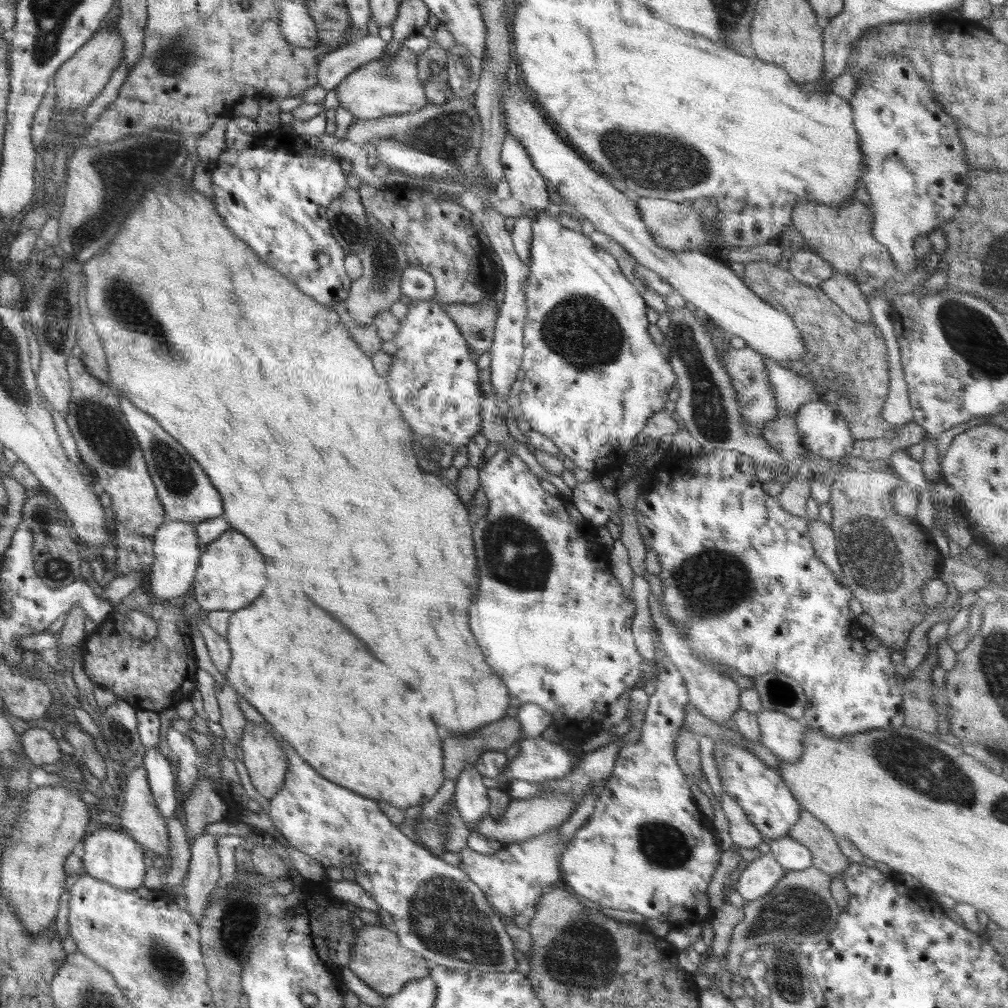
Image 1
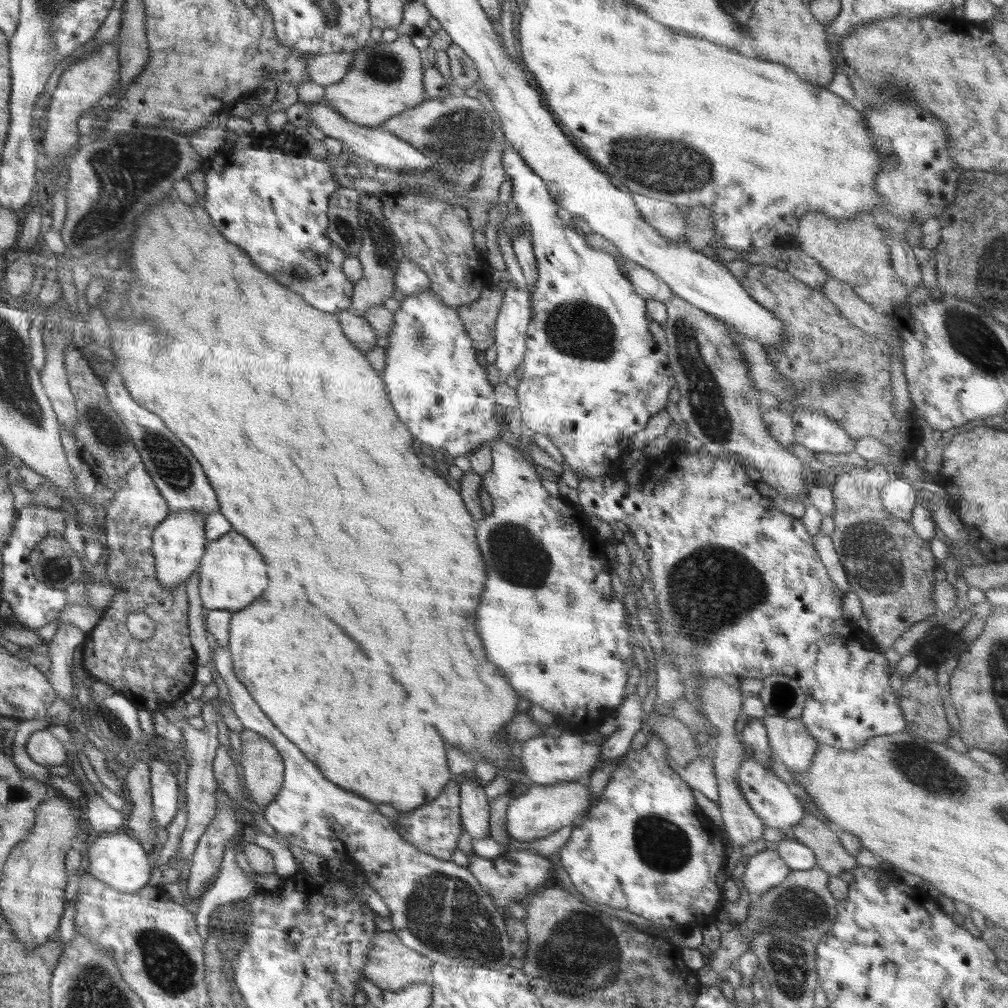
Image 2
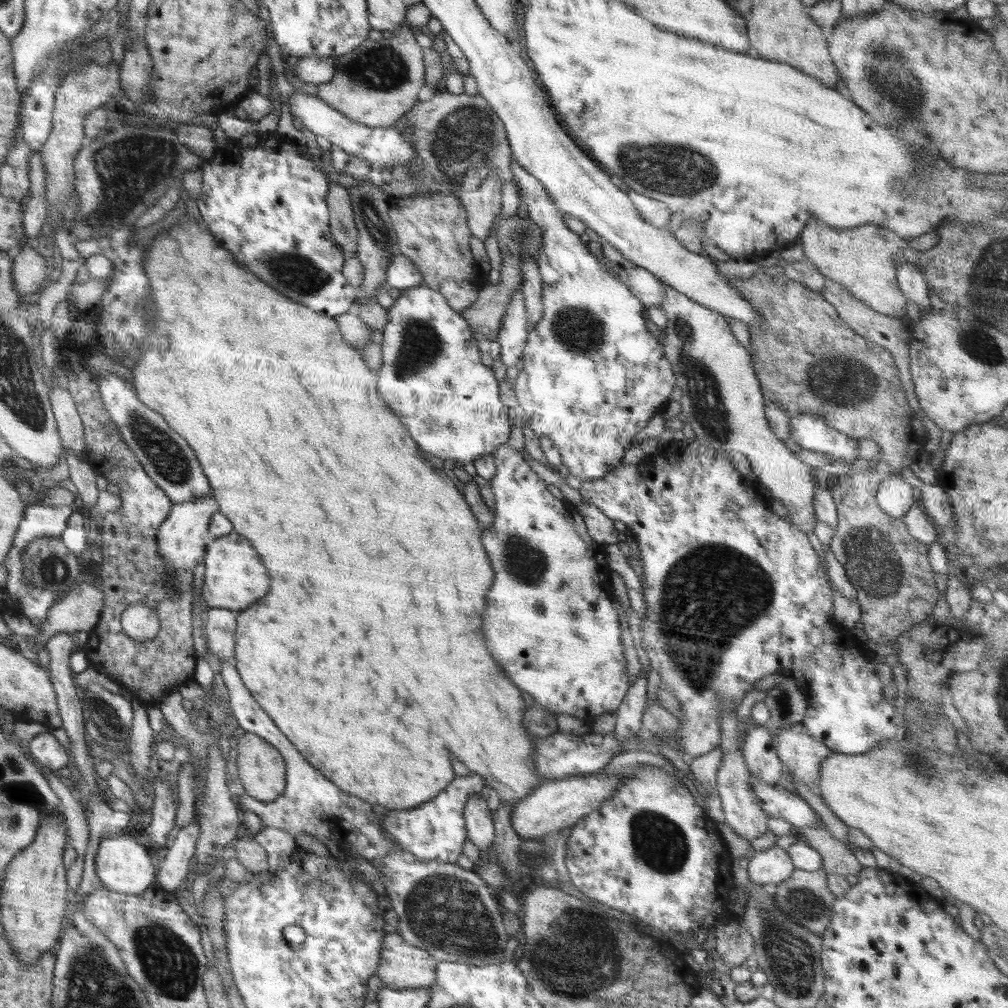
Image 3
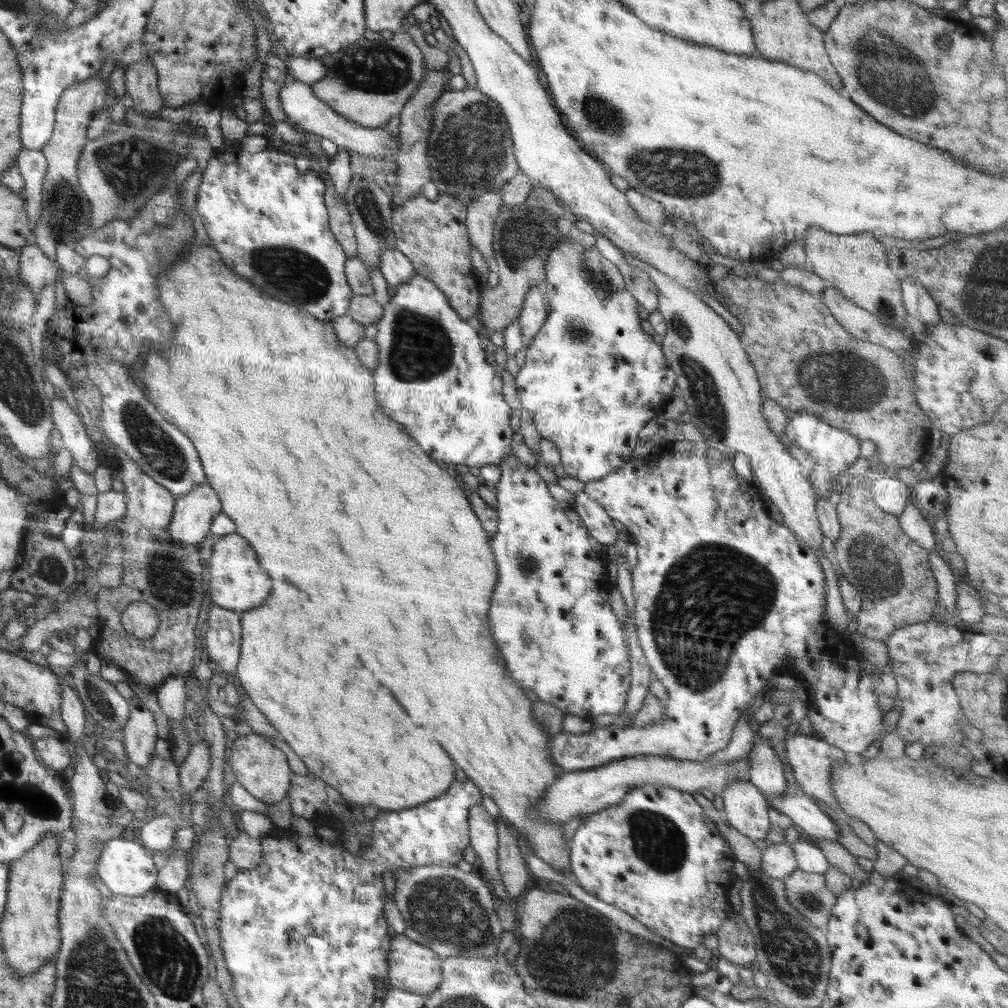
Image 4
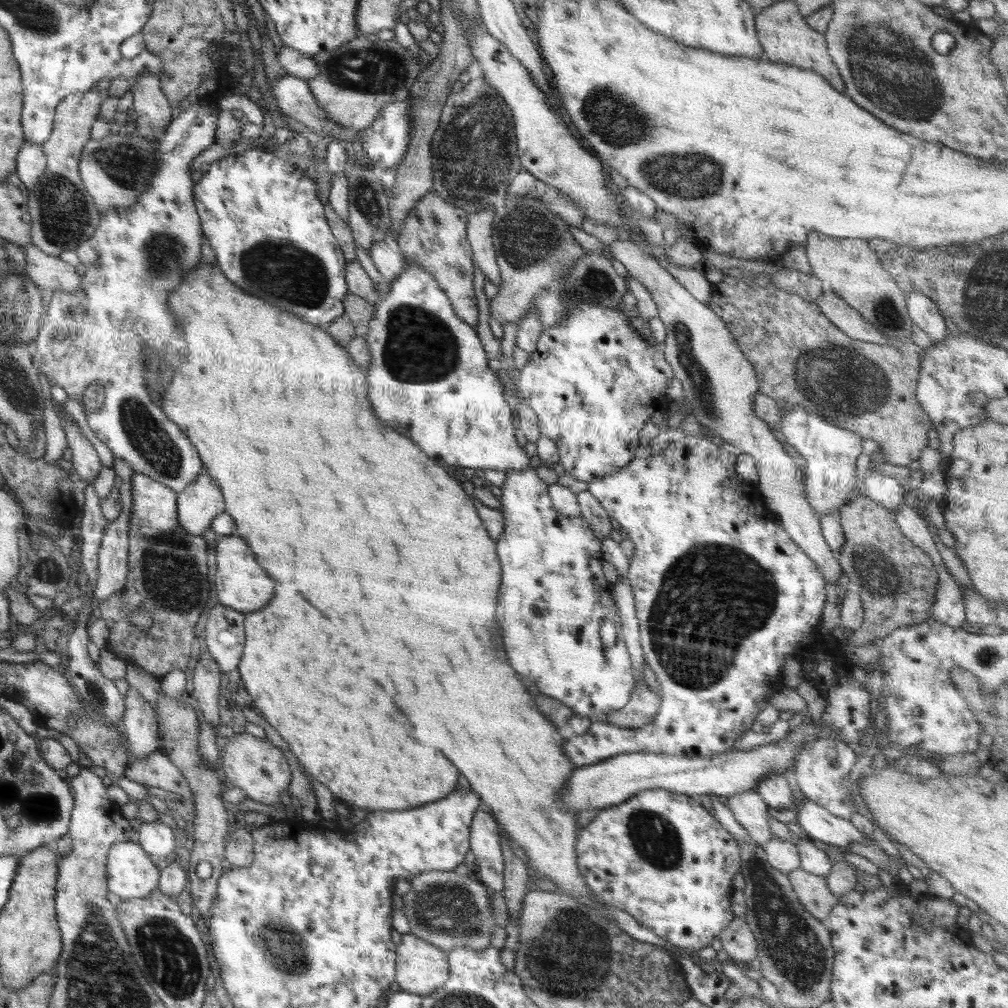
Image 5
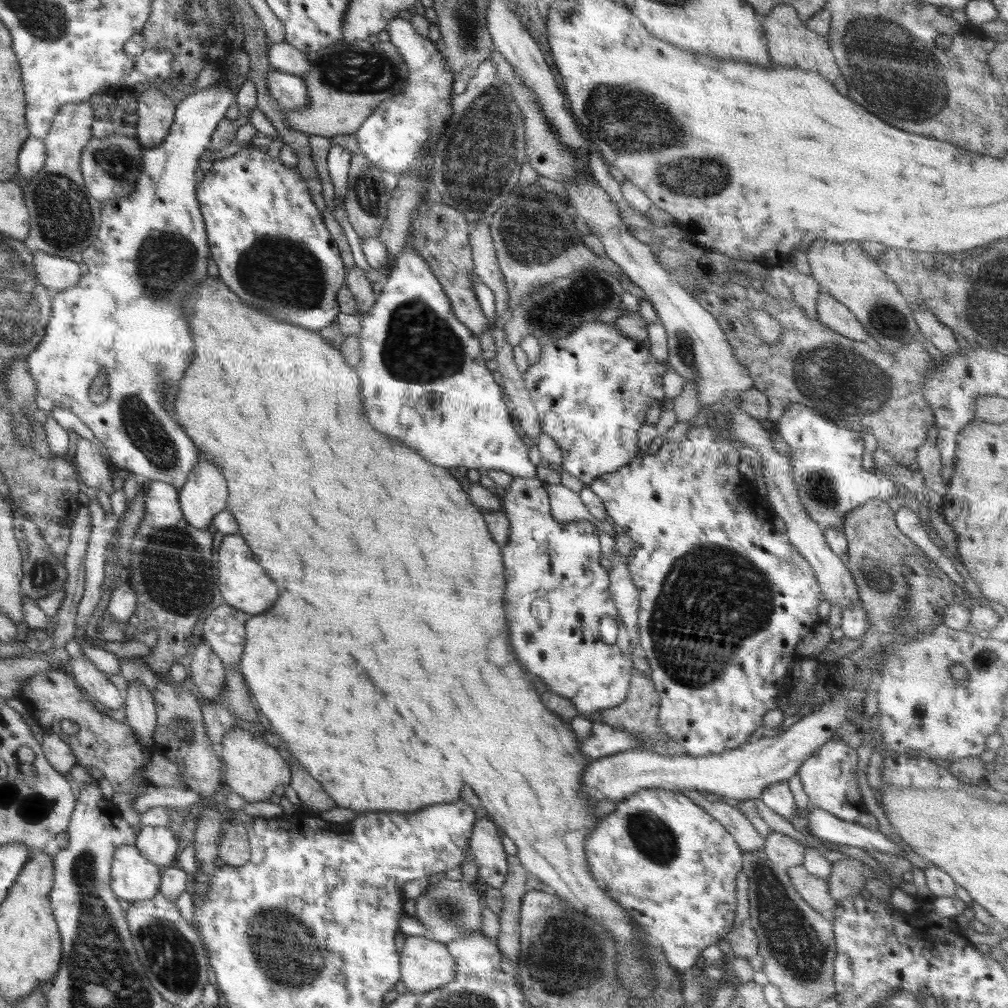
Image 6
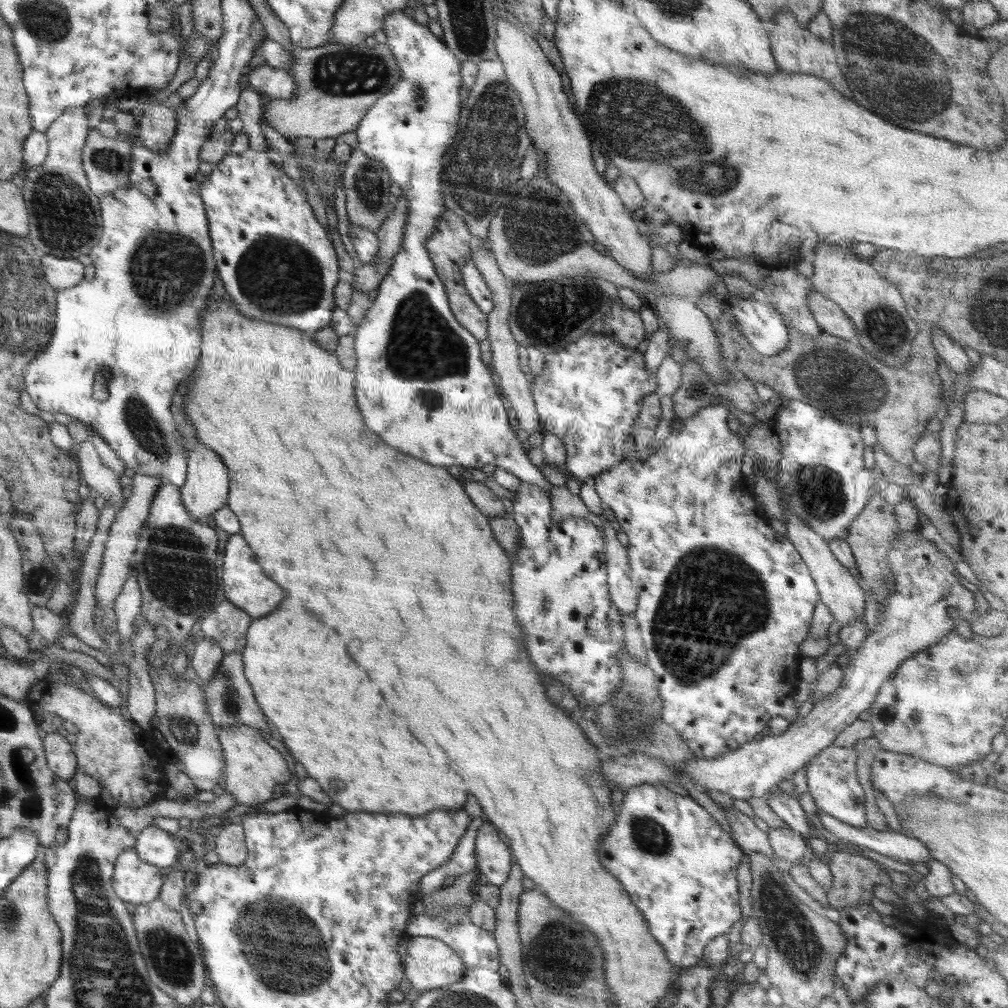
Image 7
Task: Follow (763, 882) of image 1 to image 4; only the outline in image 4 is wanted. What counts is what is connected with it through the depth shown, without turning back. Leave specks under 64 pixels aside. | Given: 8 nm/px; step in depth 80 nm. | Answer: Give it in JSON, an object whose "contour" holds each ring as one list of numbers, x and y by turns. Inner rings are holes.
{"contour":[[782,841,762,851,761,870,766,876,783,879,796,869,798,865,790,844]]}

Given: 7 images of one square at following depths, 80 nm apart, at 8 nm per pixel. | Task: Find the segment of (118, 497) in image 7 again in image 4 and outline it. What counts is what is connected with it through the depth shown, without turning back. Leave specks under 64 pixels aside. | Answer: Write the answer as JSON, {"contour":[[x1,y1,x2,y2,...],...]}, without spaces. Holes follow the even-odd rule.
{"contour":[[64,397,52,400,52,413,63,448,70,451,73,462,92,474,100,465,98,450,89,439,81,420]]}

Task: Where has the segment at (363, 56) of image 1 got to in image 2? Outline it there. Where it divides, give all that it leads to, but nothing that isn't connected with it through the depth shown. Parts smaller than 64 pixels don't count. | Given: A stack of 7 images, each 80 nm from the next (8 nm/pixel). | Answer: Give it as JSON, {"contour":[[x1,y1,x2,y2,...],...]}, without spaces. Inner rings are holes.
{"contour":[[354,51,312,55,306,60,308,80,323,87,340,82,352,67]]}

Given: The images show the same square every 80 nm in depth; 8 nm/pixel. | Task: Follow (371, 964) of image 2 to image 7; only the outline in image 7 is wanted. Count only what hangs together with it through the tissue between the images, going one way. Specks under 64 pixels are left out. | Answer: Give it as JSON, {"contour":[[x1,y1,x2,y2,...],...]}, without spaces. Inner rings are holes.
{"contour":[[412,937,403,959,403,973,414,995,454,984,464,970,454,950,434,937]]}

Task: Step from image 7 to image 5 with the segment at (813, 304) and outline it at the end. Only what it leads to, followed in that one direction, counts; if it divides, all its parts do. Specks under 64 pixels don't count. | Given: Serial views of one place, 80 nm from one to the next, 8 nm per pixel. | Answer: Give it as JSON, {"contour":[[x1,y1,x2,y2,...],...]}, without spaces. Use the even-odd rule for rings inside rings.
{"contour":[[825,288,815,302,822,314,830,319,844,335,854,340,893,347,889,344,888,338,882,336,882,332,878,332,879,330,876,330,862,314,844,302,834,291]]}

